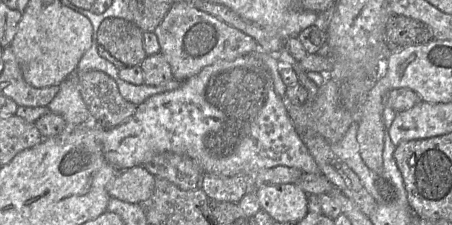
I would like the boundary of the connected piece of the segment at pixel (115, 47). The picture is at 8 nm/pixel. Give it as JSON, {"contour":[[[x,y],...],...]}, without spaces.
{"contour":[[[106,18],[98,29],[98,54],[113,63],[118,70],[140,65],[147,57],[143,34],[133,21]]]}

